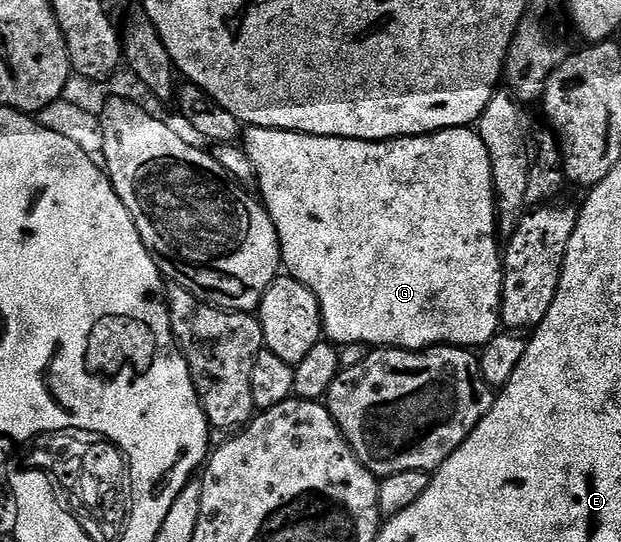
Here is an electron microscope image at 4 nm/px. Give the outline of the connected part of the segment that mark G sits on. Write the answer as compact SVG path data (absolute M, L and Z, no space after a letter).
M252 125L242 130L241 145L246 149L255 168L259 180L257 193L261 204L273 219L279 250L283 256L282 268L302 285L309 287L309 291L313 291L323 316L326 340L339 347L367 345L366 347L429 349L432 345L441 344L481 347L500 332L503 253L495 223L493 171L489 167L489 151L485 151L485 143L481 143L474 128L443 129L440 133L426 133L423 137L395 137L392 141L358 141Z

